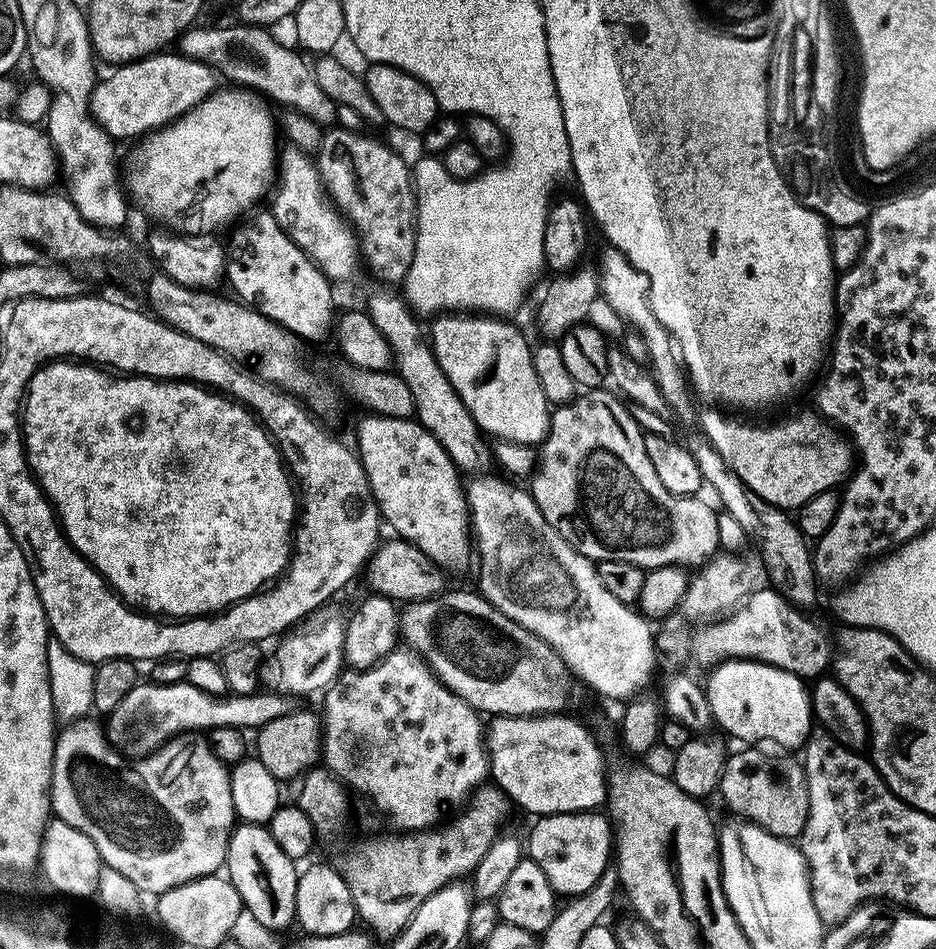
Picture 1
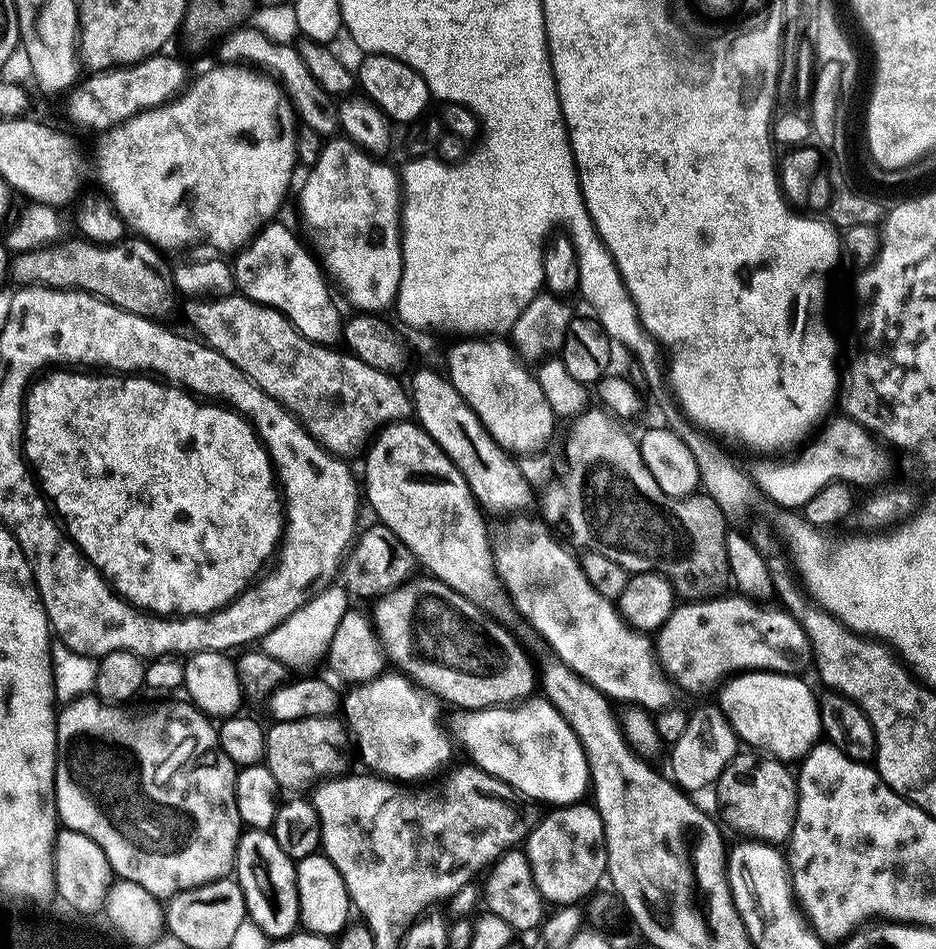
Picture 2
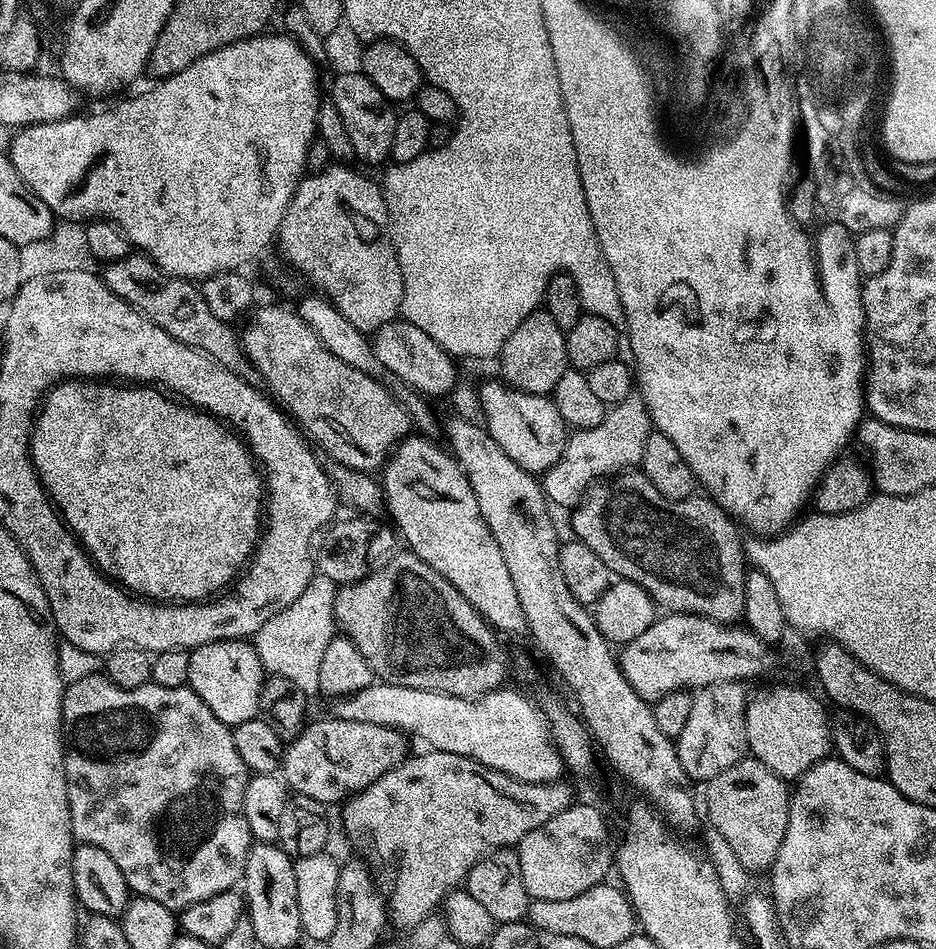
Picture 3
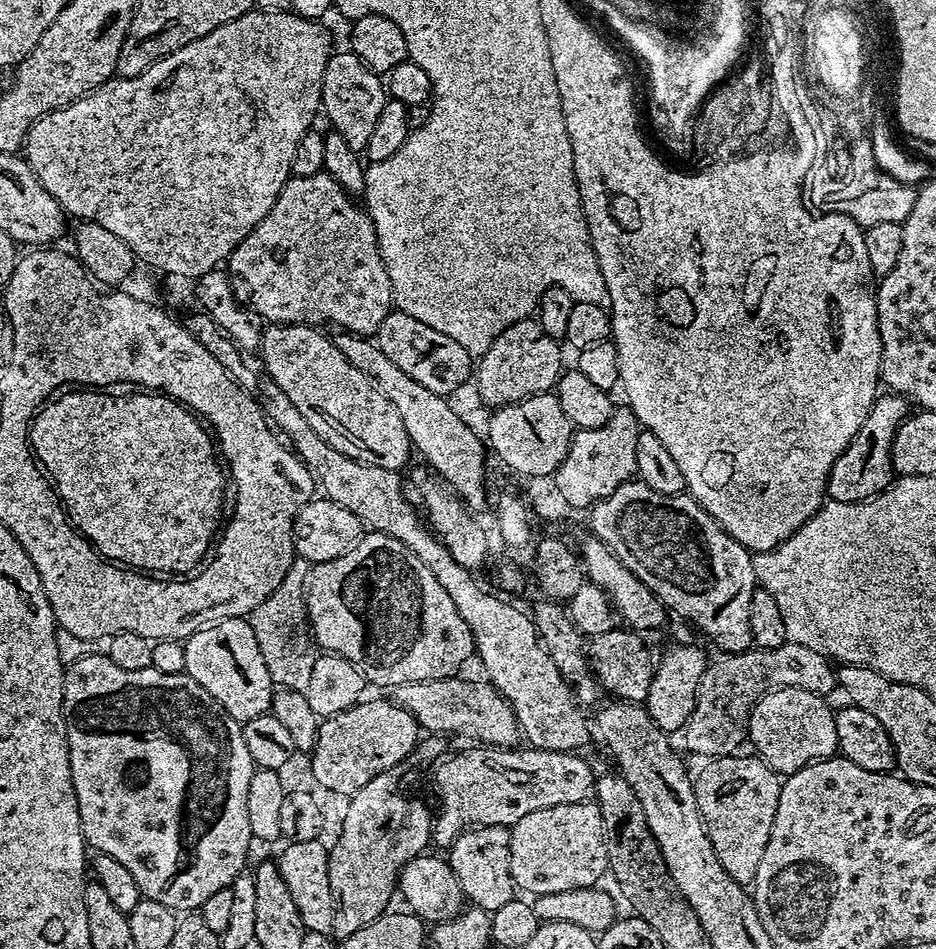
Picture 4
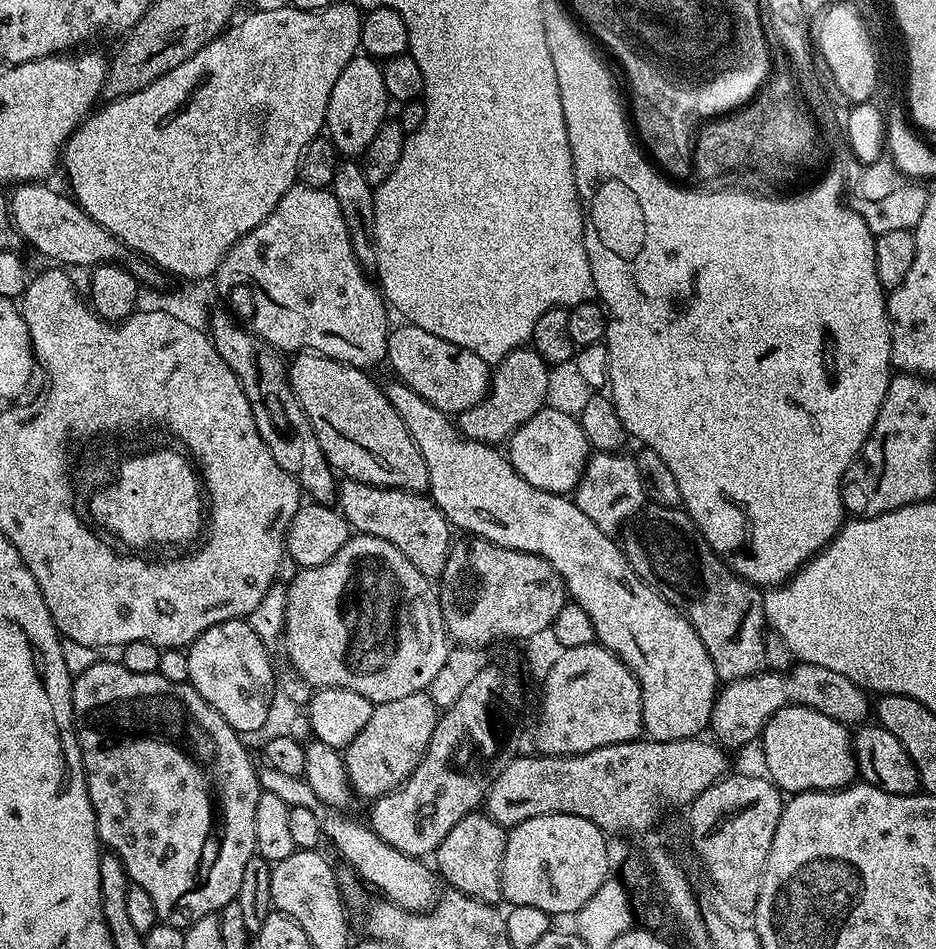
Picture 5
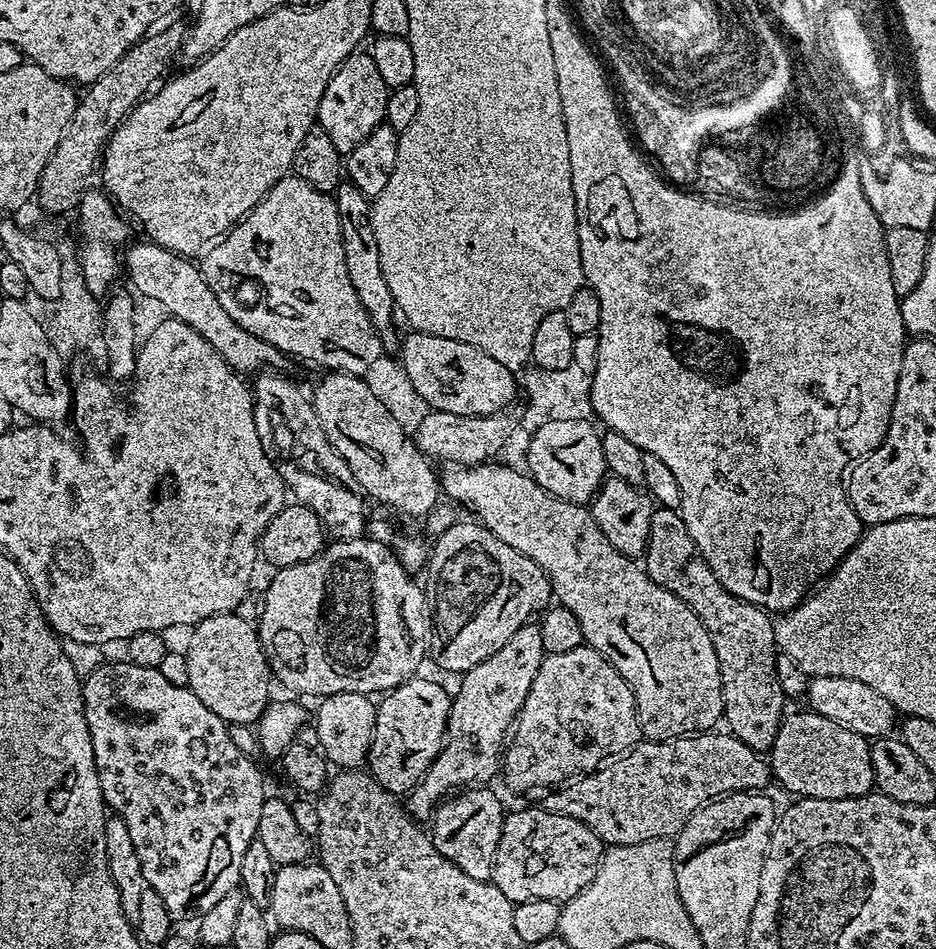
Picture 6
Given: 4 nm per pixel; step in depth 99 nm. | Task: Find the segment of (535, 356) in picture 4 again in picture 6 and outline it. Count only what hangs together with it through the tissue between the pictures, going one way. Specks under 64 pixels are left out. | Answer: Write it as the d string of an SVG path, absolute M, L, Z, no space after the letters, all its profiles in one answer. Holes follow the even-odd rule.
M430 411L422 424L414 431L416 447L433 461L444 464L467 466L495 459L508 440L508 430L498 414L486 416L451 414Z

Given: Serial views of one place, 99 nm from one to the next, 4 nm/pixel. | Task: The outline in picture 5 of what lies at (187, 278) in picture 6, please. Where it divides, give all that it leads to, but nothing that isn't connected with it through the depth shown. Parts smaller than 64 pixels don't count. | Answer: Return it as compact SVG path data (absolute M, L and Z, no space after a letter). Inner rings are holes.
M29 182L17 184L11 189L12 223L16 225L16 231L20 233L25 245L37 248L48 262L55 262L60 266L77 264L78 267L88 270L97 264L126 262L128 271L134 273L141 285L160 284L162 273L155 264L139 254L134 254L118 237L107 232L98 222L94 222L80 209L71 195L63 196L46 185L44 182Z

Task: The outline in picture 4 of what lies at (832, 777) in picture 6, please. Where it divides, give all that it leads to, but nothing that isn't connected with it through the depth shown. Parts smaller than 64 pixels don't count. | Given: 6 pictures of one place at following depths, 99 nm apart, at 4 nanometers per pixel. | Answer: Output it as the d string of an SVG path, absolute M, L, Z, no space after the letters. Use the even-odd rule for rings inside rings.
M794 692L783 698L769 699L763 707L753 711L750 717L750 744L752 740L757 754L764 759L761 761L773 772L781 777L792 776L819 760L837 755L836 717L833 709L824 704L827 703L821 697Z

